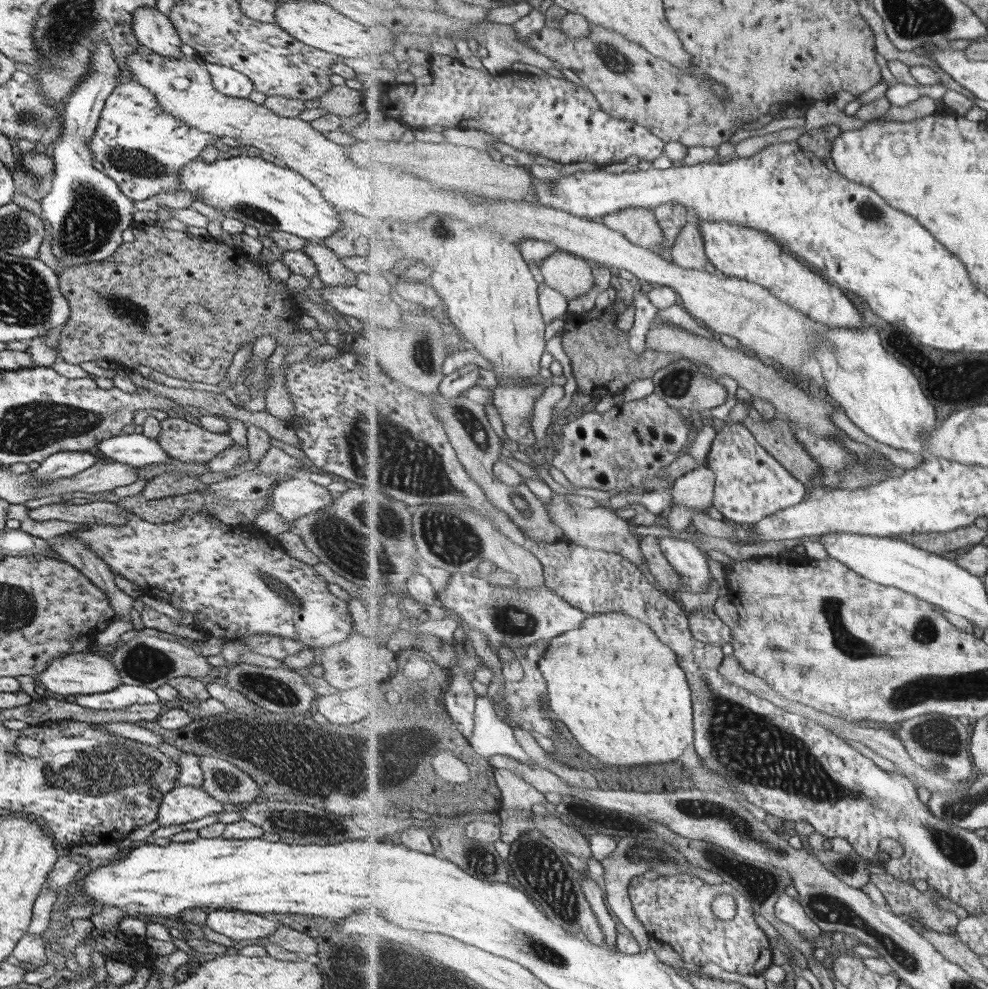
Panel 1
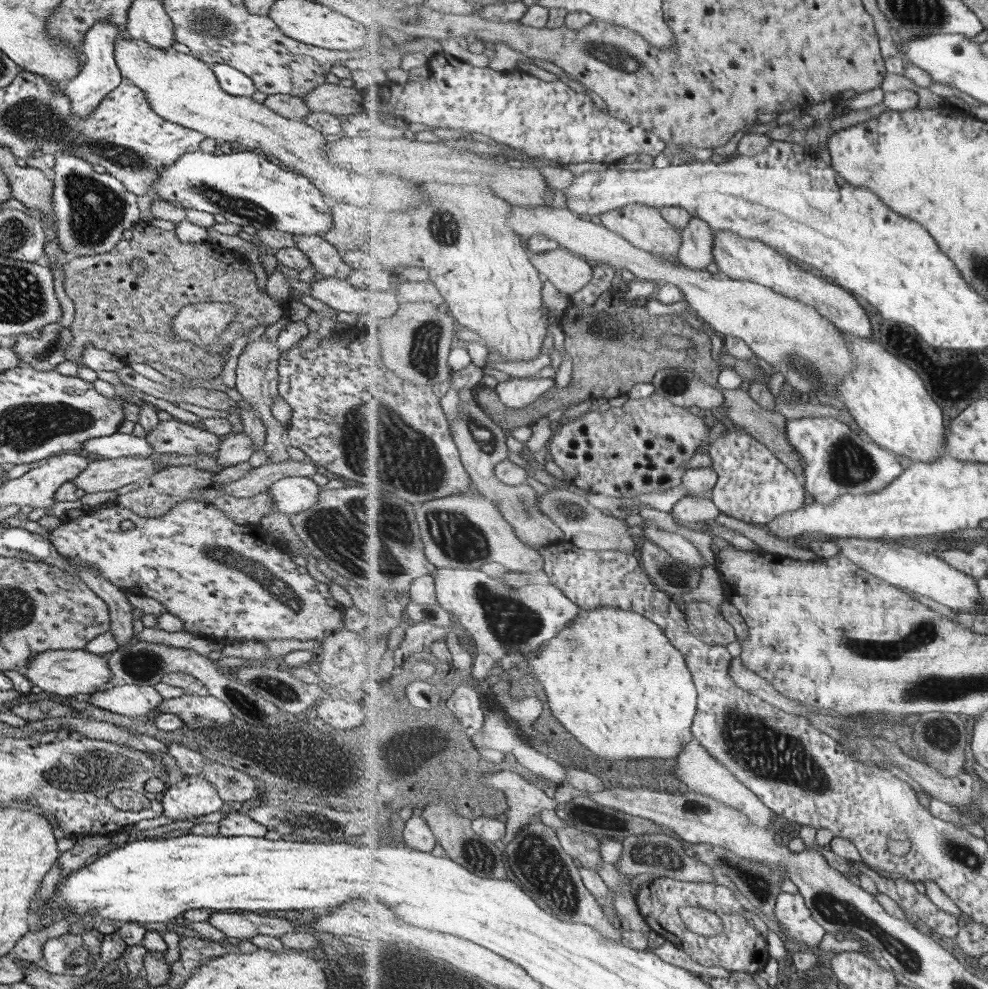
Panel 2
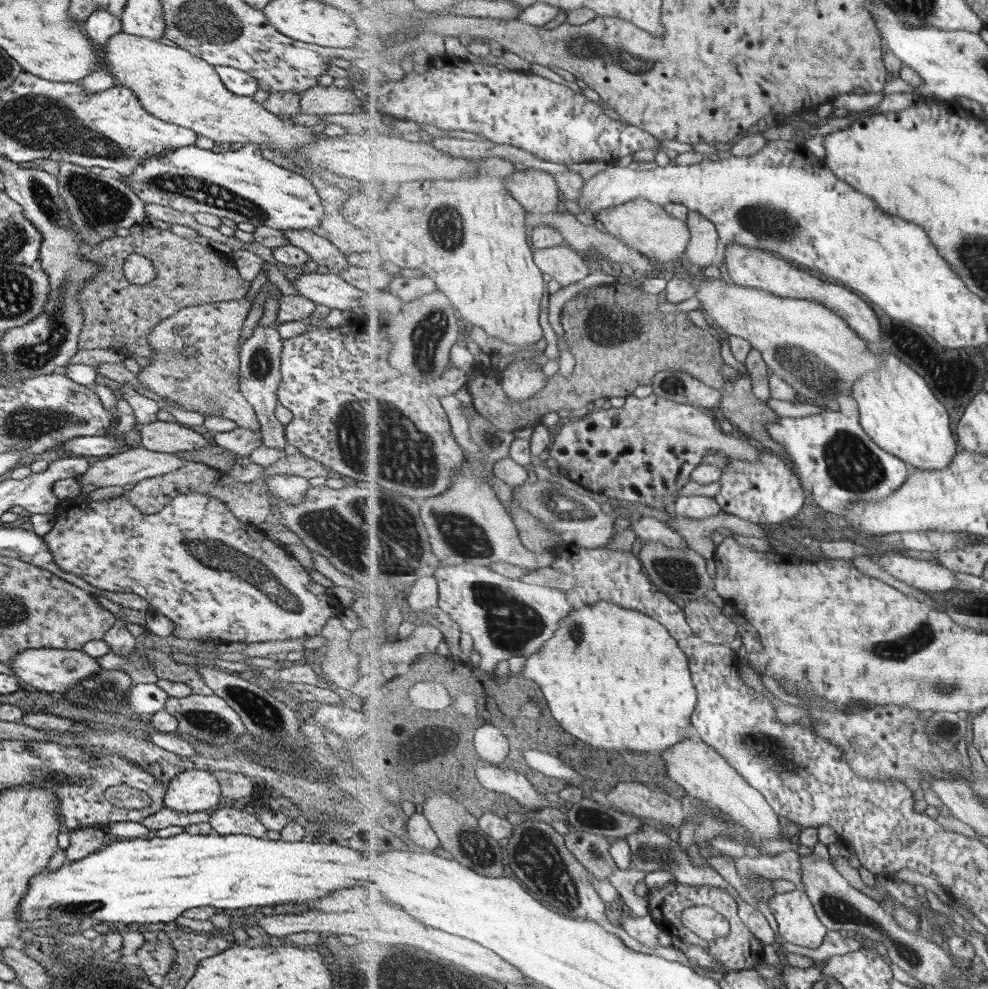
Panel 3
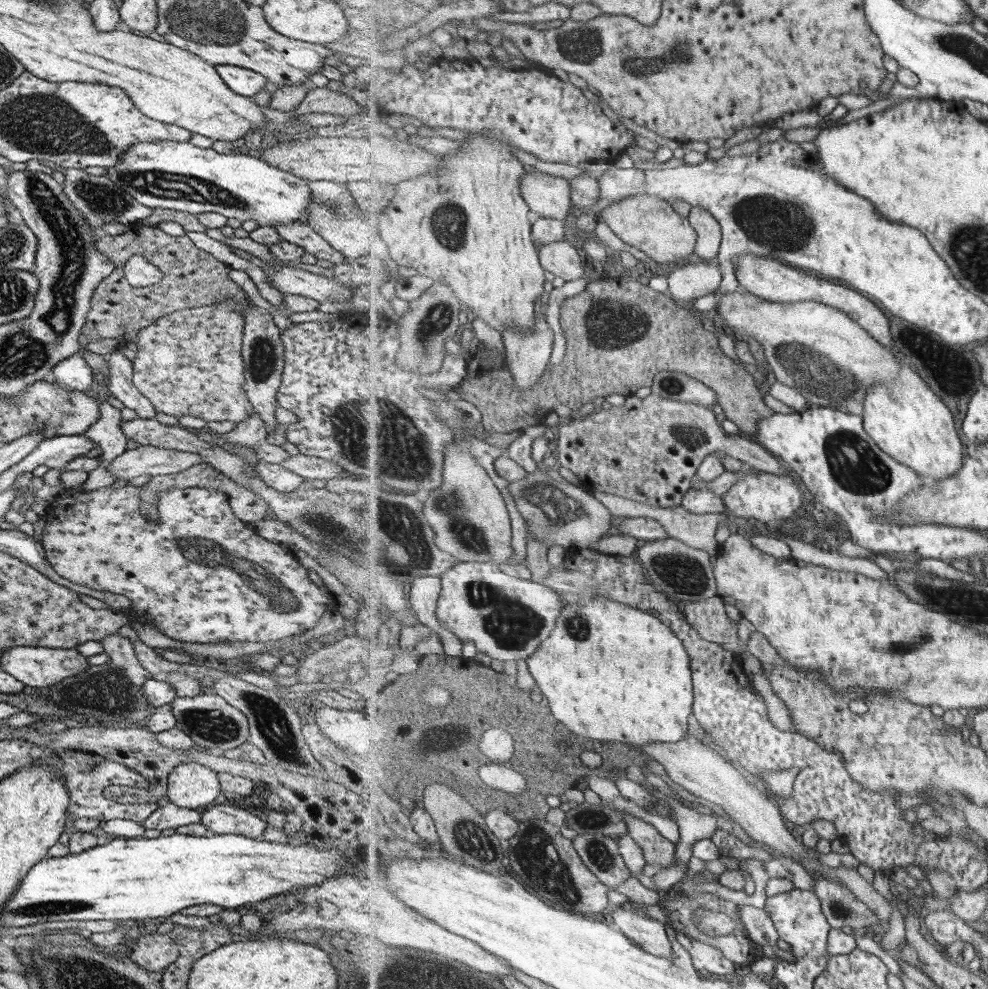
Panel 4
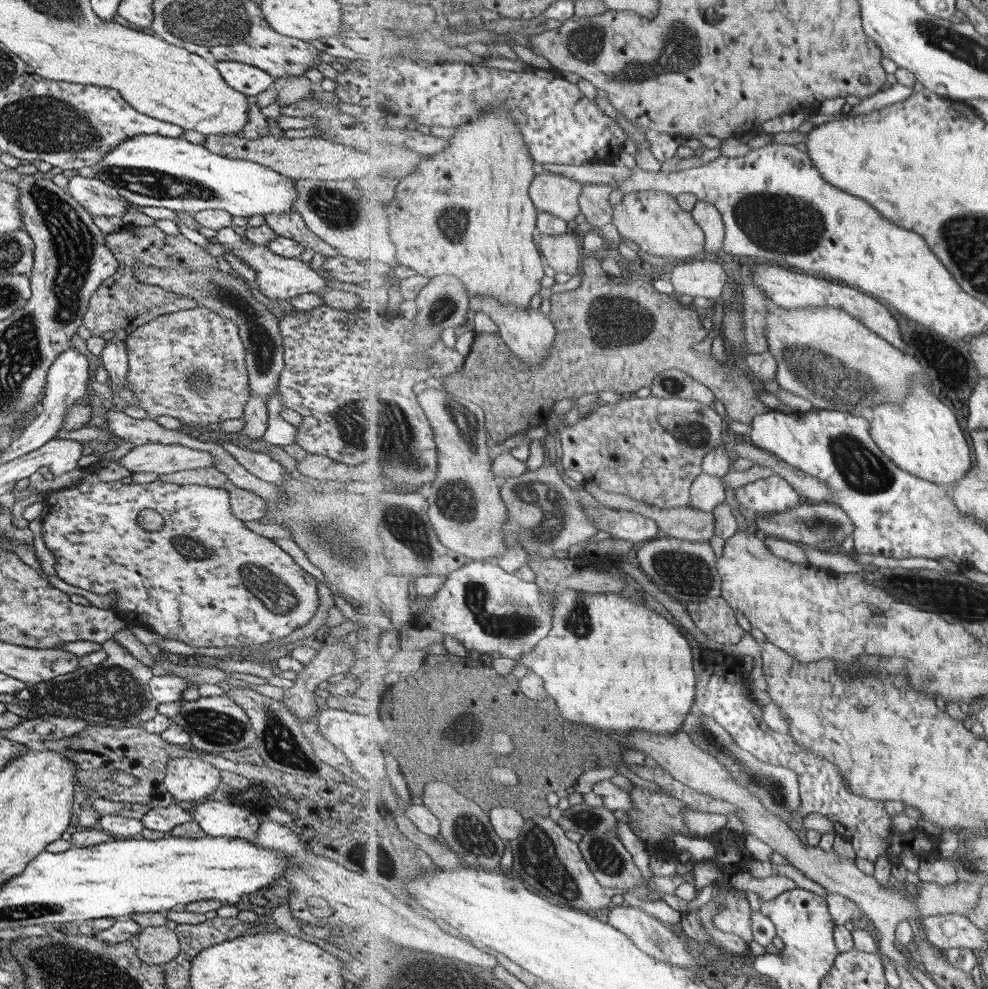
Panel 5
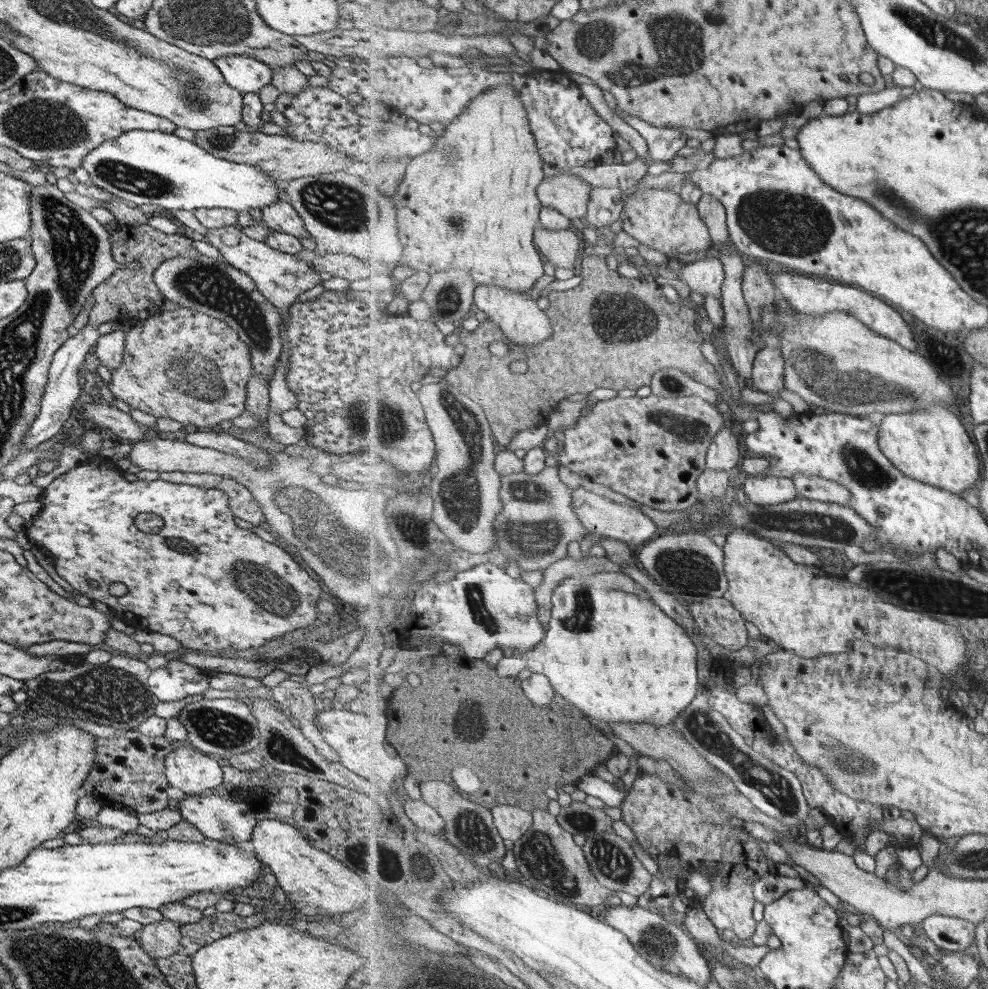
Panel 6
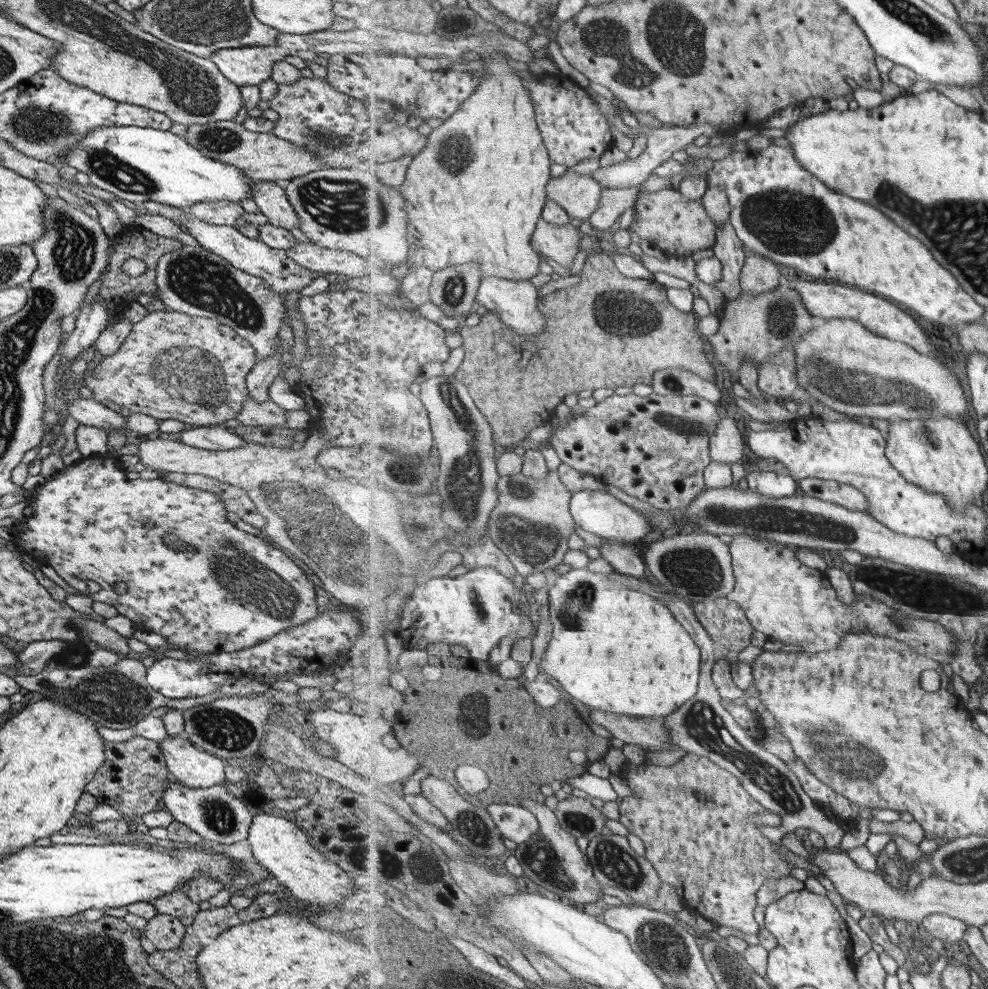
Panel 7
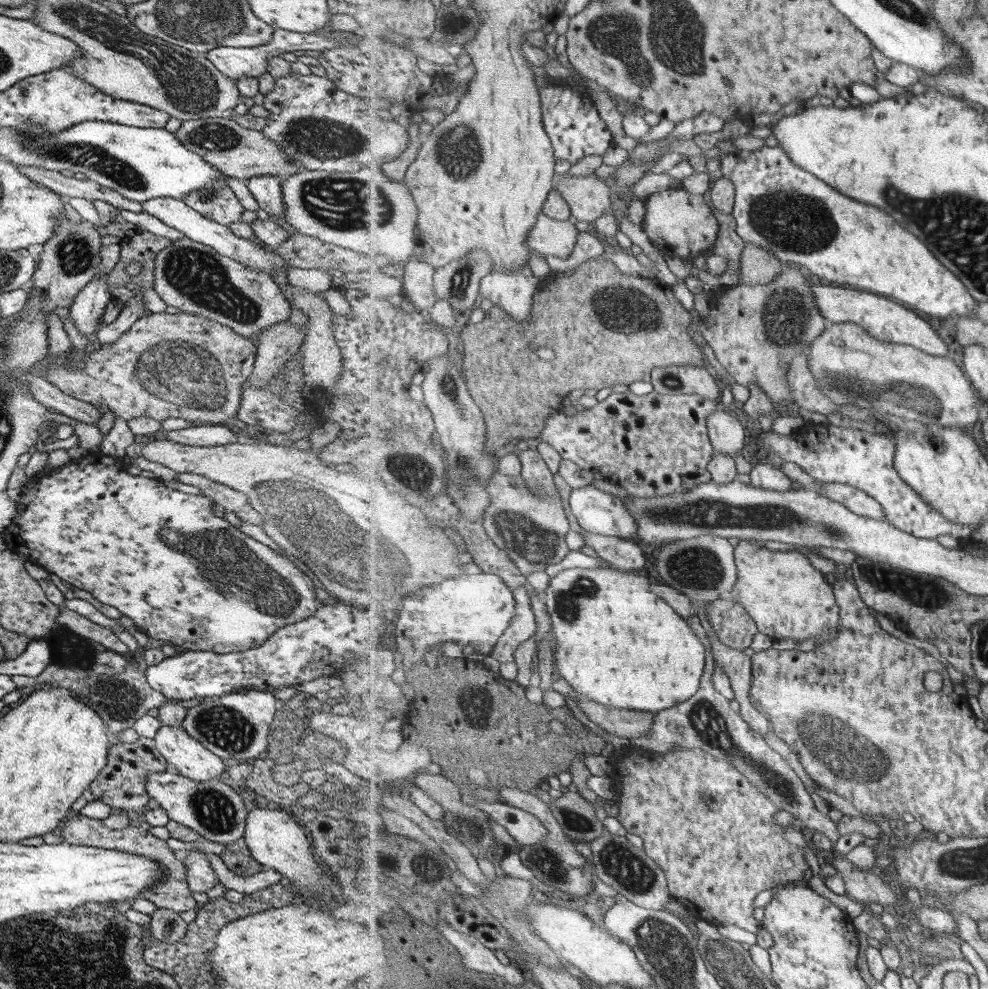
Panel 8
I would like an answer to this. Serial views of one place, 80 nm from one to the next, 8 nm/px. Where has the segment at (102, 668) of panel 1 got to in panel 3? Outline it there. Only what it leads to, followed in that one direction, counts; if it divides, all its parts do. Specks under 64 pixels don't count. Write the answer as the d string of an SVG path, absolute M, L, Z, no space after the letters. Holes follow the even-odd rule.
M28 648L20 650L11 659L10 668L12 674L23 684L29 684L39 692L54 696L69 690L69 687L77 684L79 680L83 680L101 669L96 657L89 656L80 649L75 648Z

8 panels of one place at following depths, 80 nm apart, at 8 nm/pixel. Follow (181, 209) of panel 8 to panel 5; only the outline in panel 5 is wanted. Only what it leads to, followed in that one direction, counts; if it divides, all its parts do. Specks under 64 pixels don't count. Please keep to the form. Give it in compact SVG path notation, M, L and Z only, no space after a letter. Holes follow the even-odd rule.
M231 226L215 232L215 242L225 246L227 252L233 256L237 256L240 261L247 264L255 273L254 286L259 290L267 300L272 303L281 300L281 302L289 302L289 299L307 293L319 295L319 292L327 290L327 282L319 277L306 263L296 258L281 258L277 254L273 254L266 246L257 245L247 240L243 240L244 236L239 236L233 232Z

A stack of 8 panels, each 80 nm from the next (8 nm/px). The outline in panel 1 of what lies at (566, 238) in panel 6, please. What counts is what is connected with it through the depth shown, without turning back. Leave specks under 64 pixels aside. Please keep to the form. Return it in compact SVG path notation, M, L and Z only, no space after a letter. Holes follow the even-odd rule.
M561 249L551 254L551 257L545 258L538 271L547 286L567 296L572 305L577 297L587 296L597 284L587 259Z

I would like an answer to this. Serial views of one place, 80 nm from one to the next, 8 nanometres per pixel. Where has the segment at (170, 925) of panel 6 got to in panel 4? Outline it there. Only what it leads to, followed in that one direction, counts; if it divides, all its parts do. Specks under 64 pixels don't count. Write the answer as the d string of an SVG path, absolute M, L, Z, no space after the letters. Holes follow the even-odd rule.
M145 933L134 942L127 956L147 972L163 972L178 955L178 946L168 934Z

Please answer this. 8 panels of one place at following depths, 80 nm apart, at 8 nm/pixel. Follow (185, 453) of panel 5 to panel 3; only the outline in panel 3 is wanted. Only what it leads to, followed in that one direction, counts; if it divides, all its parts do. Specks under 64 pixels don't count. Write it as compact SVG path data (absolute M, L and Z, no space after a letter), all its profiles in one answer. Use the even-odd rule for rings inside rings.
M133 447L111 456L105 456L89 465L89 468L83 473L79 484L96 484L97 488L104 486L123 486L130 482L137 483L147 477L173 472L177 467L181 468L189 463L189 460L183 457L177 457L175 453L160 453L147 450L143 447Z

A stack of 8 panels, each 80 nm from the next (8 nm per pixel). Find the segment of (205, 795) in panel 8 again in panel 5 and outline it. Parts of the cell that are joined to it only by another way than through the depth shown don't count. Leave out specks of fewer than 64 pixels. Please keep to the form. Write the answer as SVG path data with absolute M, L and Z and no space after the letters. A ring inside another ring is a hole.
M206 799L191 806L192 821L209 837L229 837L251 842L256 835L257 818L241 805Z

